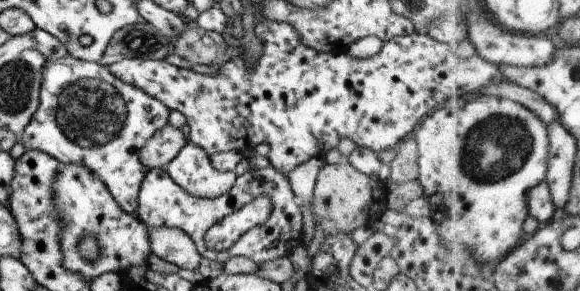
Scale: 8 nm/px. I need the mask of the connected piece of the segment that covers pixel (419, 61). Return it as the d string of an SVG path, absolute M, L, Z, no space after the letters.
M258 18L255 23L254 34L257 40L263 44L263 53L259 56L259 59L251 66L245 60L246 48L243 46L243 53L237 53L230 59L227 59L218 68L217 75L202 75L196 73L191 69L182 69L163 60L147 60L147 59L123 59L118 63L108 66L108 69L121 80L135 85L137 88L144 90L148 95L156 98L159 102L162 102L170 110L179 110L181 114L185 115L186 124L189 126L189 134L187 134L187 140L193 144L200 146L208 154L235 151L240 154L247 152L249 148L254 148L258 144L265 143L269 145L268 158L270 165L281 171L283 174L288 175L294 168L301 166L304 162L307 162L310 158L321 157L331 149L337 146L338 142L342 138L350 138L356 146L365 147L375 152L381 152L381 150L387 150L387 148L396 148L403 139L408 138L416 130L419 124L419 120L423 116L429 116L433 114L433 110L439 106L439 104L447 104L450 100L447 100L449 96L453 94L463 94L465 92L473 92L471 96L480 93L483 87L489 86L497 81L507 79L500 69L499 65L494 62L486 61L481 55L472 51L470 55L461 56L461 52L454 54L453 48L456 45L447 44L438 40L435 40L429 34L423 34L422 32L414 32L407 36L396 36L391 40L384 41L381 50L374 56L367 59L357 59L346 53L320 53L313 50L310 46L304 45L299 31L291 23L280 23L277 21L270 21L265 18Z

